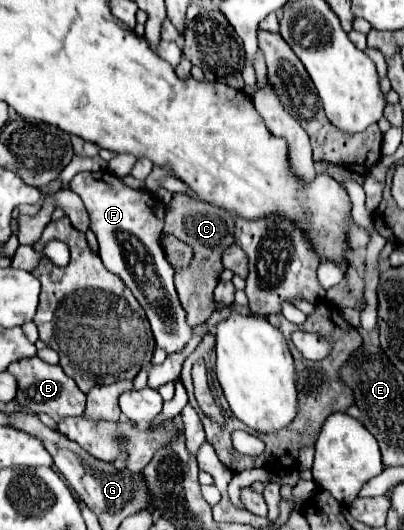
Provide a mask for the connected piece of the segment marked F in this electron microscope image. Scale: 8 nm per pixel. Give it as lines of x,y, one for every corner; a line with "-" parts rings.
79,172
69,182
69,190
73,190
87,208
105,268
117,274
145,308
157,348
165,350
167,356
183,350
191,340
191,326
187,326
187,314
173,286
175,270
165,260
165,252
159,246
165,206
157,198
151,198
147,190
133,190
117,176
113,180
109,172

